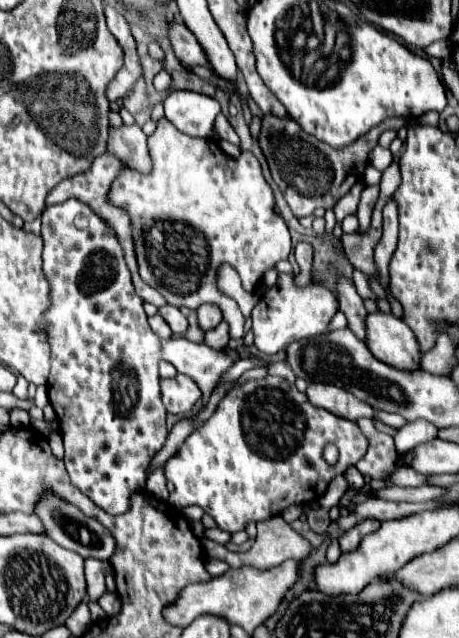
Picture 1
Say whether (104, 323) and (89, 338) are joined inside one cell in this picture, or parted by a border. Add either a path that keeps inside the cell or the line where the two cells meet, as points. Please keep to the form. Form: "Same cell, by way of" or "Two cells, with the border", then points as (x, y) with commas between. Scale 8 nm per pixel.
Same cell, by way of (85, 317), (83, 330)

